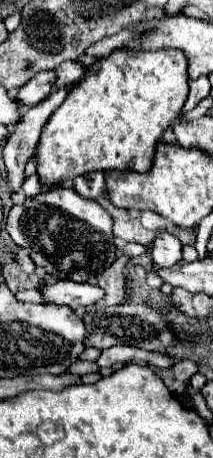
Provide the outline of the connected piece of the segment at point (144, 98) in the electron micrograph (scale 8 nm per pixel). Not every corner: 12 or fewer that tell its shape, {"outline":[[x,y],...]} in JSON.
{"outline":[[180,50],[86,68],[50,116],[44,186],[144,172],[188,96]]}

